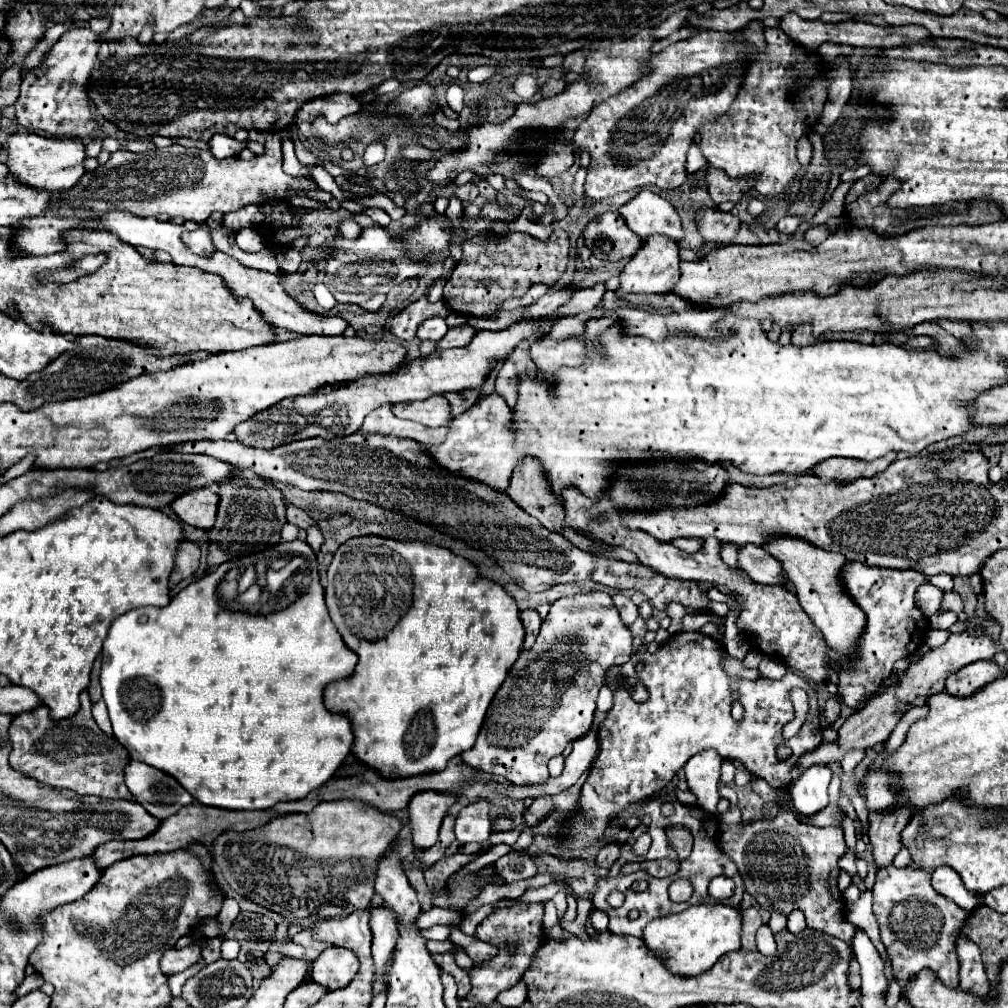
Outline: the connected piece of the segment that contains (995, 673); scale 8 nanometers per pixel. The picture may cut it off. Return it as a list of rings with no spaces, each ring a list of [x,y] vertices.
[[[975,661],[959,669],[957,673],[951,673],[947,677],[945,689],[947,693],[955,697],[971,697],[979,689],[983,689],[987,683],[999,679],[1003,675],[1003,669],[997,667],[993,661]]]

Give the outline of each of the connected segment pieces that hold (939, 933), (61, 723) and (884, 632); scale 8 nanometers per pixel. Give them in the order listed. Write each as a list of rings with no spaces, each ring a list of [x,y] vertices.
[[[883,867],[877,871],[873,885],[873,913],[879,923],[881,941],[887,947],[887,955],[893,965],[893,975],[903,985],[923,967],[929,967],[937,977],[949,985],[959,983],[959,961],[955,953],[955,935],[961,923],[967,919],[967,911],[955,907],[949,899],[943,899],[931,887],[931,875],[915,867]]]
[[[87,691],[81,693],[81,709],[73,717],[55,721],[49,717],[49,707],[45,705],[17,715],[9,727],[9,743],[11,767],[49,787],[71,789],[77,795],[97,795],[103,799],[133,799],[125,785],[125,767],[131,761],[127,749],[99,729],[91,715]]]
[[[847,563],[843,569],[843,583],[855,603],[867,615],[867,635],[859,643],[859,653],[853,663],[841,661],[841,657],[827,649],[831,659],[839,661],[843,671],[839,675],[839,695],[851,709],[861,709],[857,703],[865,693],[873,693],[879,683],[891,673],[895,661],[913,655],[925,641],[929,623],[925,615],[915,607],[915,591],[925,583],[925,575],[917,571],[891,571],[879,567],[867,567],[863,563]]]

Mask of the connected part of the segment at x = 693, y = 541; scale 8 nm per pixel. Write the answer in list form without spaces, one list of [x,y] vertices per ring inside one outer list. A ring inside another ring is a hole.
[[[676,538],[671,541],[675,547],[679,547],[681,551],[685,551],[685,553],[695,553],[695,551],[699,551],[701,549],[701,545],[703,545],[703,539],[699,538]]]

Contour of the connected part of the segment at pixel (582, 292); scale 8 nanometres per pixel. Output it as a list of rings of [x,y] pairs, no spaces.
[[[579,289],[571,297],[571,301],[565,303],[563,307],[559,307],[557,313],[553,313],[553,315],[565,315],[565,313],[573,313],[573,311],[591,311],[593,305],[599,303],[599,299],[601,299],[601,293],[597,295],[593,289]]]

